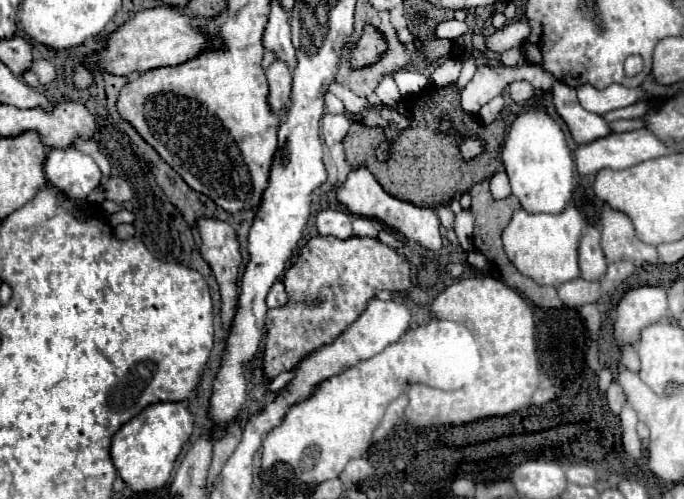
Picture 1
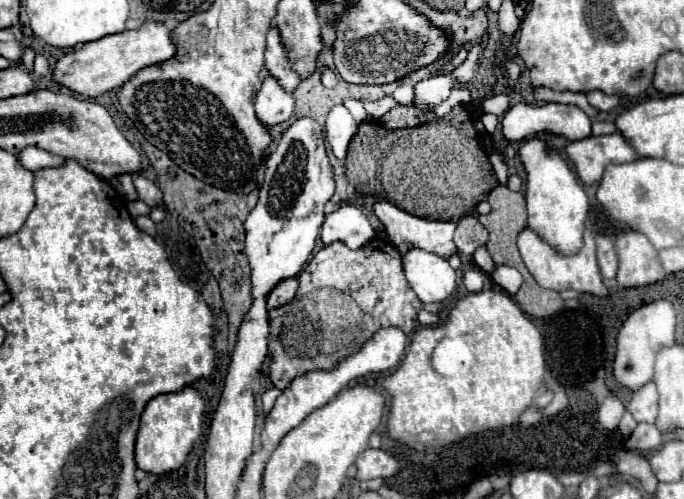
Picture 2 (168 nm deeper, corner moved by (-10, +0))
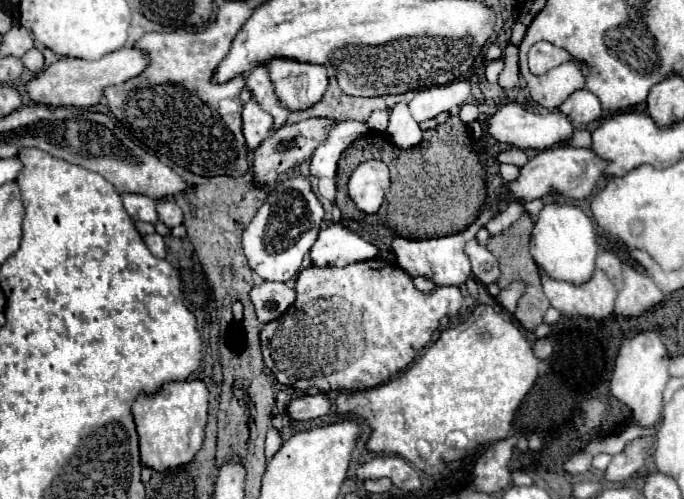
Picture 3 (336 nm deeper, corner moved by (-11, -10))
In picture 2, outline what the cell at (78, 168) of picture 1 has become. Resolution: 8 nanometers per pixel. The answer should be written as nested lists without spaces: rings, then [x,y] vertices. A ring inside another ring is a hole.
[[[25,147],[19,153],[19,159],[23,163],[23,167],[31,169],[31,171],[39,171],[39,169],[47,169],[47,167],[63,167],[65,159],[59,155],[53,155],[49,151],[37,149],[37,147]]]

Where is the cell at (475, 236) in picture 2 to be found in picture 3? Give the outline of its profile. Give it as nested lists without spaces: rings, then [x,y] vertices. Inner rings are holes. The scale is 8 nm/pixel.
[[[472,239],[466,245],[466,255],[470,257],[472,263],[472,273],[474,277],[482,283],[482,285],[490,285],[496,283],[500,277],[500,269],[498,269],[498,261],[494,259],[494,255],[482,247],[476,239]]]

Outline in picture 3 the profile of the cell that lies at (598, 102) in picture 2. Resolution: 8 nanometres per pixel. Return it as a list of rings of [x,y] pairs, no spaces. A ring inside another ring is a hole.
[[[580,89],[568,95],[568,99],[558,107],[558,111],[568,115],[576,123],[590,123],[600,117],[602,107],[596,95],[592,95],[588,89]]]

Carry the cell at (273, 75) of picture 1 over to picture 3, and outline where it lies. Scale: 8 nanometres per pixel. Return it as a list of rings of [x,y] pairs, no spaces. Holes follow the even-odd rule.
[[[250,99],[242,109],[242,133],[246,139],[246,147],[252,151],[260,145],[260,141],[272,131],[272,117],[260,109],[260,105]]]

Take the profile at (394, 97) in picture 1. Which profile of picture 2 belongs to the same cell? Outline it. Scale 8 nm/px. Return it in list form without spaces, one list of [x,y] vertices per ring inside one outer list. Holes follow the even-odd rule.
[[[403,83],[403,85],[399,85],[399,87],[393,91],[393,97],[395,97],[399,103],[407,105],[407,103],[413,99],[413,87],[411,87],[409,83]]]

